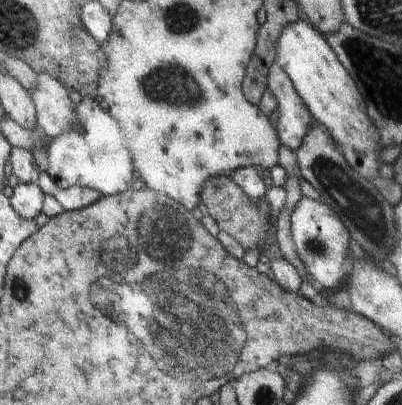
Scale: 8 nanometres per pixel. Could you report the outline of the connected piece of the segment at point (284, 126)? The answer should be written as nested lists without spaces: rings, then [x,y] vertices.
[[[276,62],[269,67],[267,88],[273,92],[280,108],[280,117],[277,118],[276,132],[282,145],[295,151],[303,139],[307,128],[314,121],[307,106],[298,96],[290,77]]]

